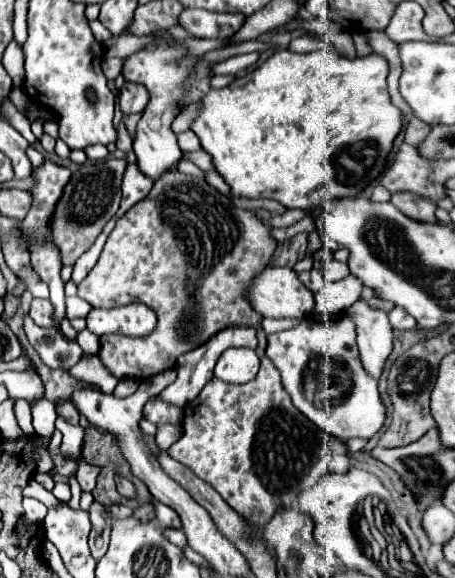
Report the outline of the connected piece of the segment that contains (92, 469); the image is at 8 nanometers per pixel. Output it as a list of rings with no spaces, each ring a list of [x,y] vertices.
[[[81,455],[77,458],[76,463],[76,478],[81,490],[92,492],[96,485],[97,474],[99,474],[99,466],[87,464]]]

